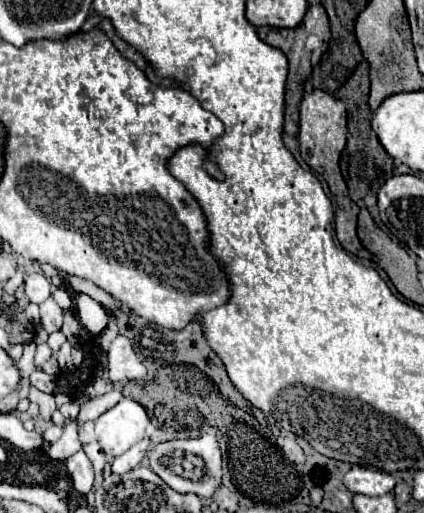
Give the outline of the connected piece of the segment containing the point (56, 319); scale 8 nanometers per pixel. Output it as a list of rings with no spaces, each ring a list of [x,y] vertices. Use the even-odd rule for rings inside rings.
[[[48,297],[40,305],[40,319],[42,319],[42,327],[48,335],[60,331],[60,327],[62,327],[62,309],[58,307],[58,303],[52,297]]]

